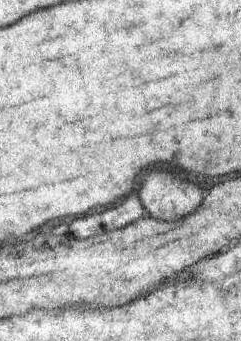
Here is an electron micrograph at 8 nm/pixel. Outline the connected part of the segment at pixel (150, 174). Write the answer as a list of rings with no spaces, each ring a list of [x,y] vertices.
[[[149,169],[140,179],[138,191],[147,214],[163,222],[178,222],[198,209],[201,191],[175,170]]]

